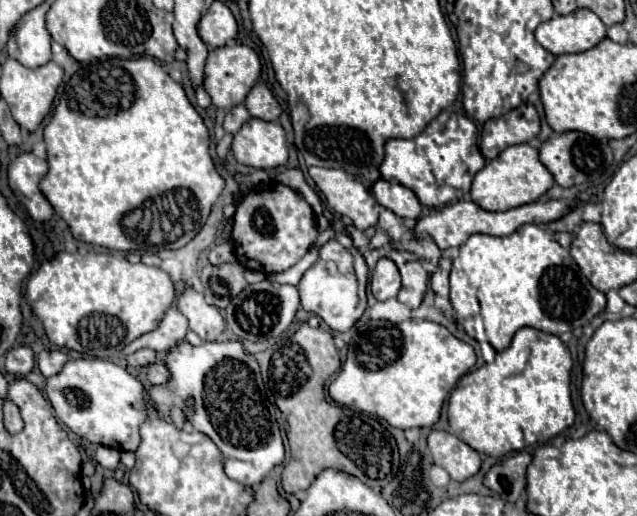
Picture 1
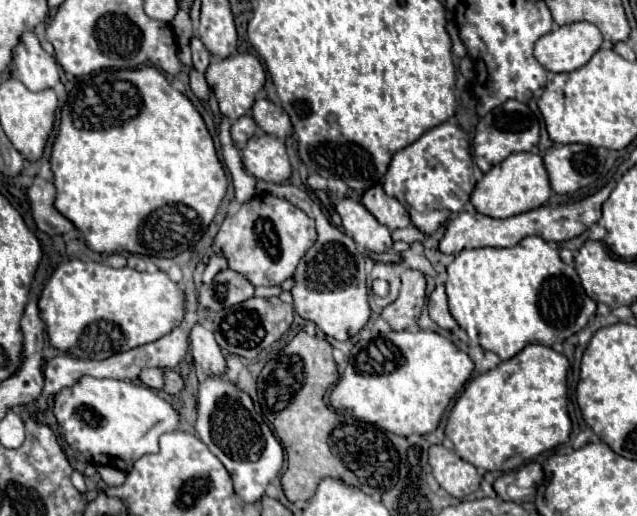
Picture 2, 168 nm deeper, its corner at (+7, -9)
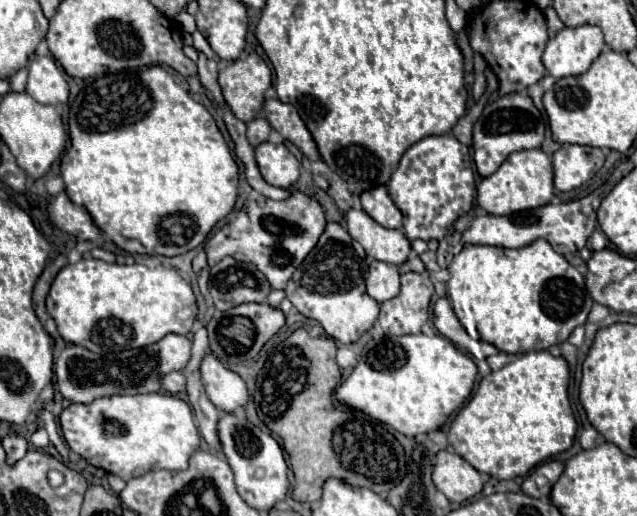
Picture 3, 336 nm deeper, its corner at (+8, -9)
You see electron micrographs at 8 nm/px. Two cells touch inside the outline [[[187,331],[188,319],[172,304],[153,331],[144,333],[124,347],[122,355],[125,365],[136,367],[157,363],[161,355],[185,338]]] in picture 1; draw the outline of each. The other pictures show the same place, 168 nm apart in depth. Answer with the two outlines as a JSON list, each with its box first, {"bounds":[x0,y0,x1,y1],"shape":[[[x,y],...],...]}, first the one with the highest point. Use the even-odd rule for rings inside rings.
[{"bounds":[122,304,189,356],"shape":[[[172,304],[153,331],[144,333],[126,345],[122,355],[127,356],[145,348],[153,349],[156,354],[164,355],[174,344],[185,338],[187,331],[189,331],[188,319],[185,319],[175,304]]]},{"bounds":[123,348,161,366],"shape":[[[145,348],[139,349],[134,353],[130,353],[123,357],[126,360],[124,363],[127,366],[149,366],[150,364],[157,363],[157,360],[161,359],[161,355],[156,354],[153,349]]]}]

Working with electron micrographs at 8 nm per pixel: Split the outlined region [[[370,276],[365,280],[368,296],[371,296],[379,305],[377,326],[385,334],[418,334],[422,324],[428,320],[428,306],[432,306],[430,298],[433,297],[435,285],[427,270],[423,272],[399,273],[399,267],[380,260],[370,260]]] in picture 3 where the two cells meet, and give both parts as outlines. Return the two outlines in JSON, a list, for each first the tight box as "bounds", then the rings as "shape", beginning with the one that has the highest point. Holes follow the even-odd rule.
[{"bounds":[365,259,401,305],"shape":[[[375,259],[370,260],[369,265],[370,276],[365,280],[368,296],[371,296],[378,305],[395,298],[401,288],[399,267]]]},{"bounds":[377,270,435,334],"shape":[[[427,270],[404,272],[400,276],[400,293],[379,305],[377,326],[385,334],[418,334],[428,320],[435,285]]]}]

